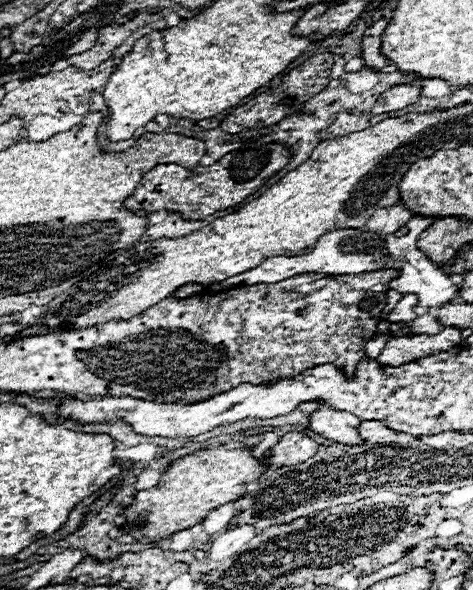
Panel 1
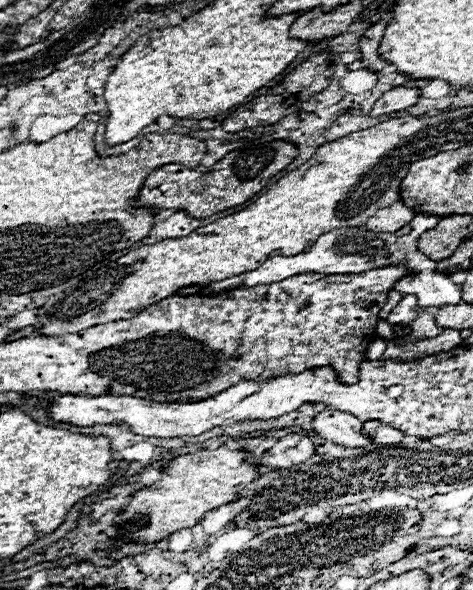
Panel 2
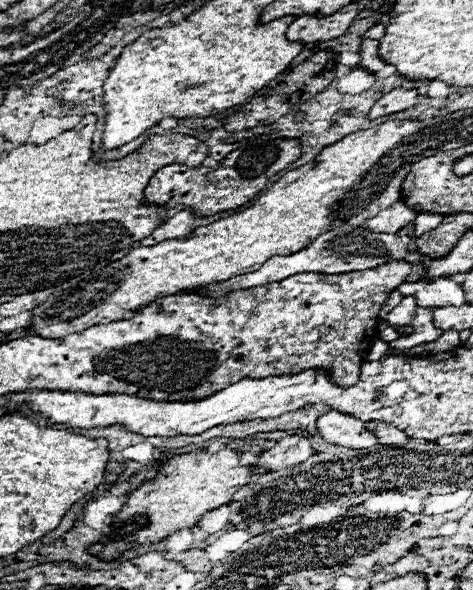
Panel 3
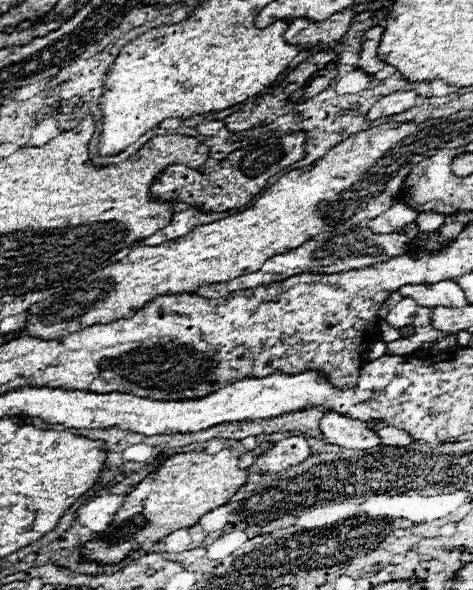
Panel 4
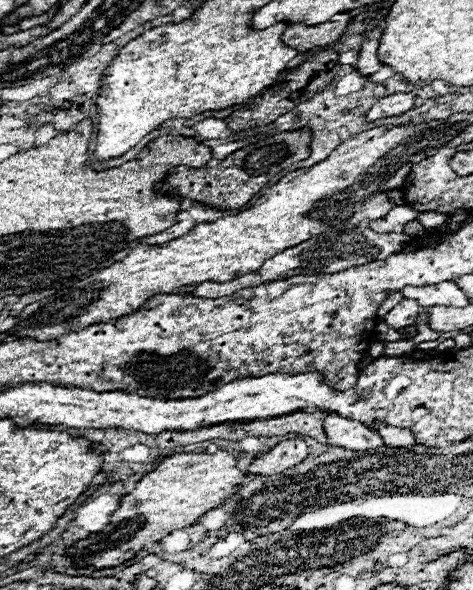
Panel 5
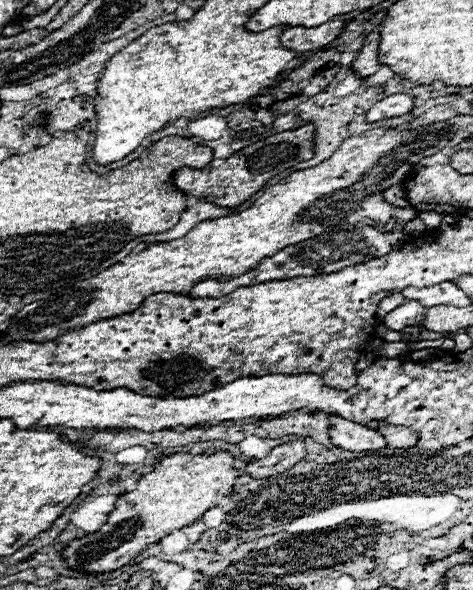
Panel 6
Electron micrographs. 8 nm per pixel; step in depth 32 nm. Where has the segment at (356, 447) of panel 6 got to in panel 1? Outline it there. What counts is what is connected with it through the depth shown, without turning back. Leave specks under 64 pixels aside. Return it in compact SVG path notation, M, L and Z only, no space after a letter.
M322 406L310 416L310 428L316 434L348 446L366 444L366 440L358 434L358 426L360 426L360 420L356 416L334 410L330 406Z

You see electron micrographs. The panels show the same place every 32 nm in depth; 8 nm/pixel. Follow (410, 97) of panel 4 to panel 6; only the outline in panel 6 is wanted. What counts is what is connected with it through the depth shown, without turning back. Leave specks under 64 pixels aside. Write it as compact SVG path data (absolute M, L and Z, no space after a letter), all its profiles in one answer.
M392 94L386 96L384 100L376 102L368 114L366 114L366 122L378 122L378 120L386 120L386 118L398 118L408 114L414 108L414 98L410 94Z

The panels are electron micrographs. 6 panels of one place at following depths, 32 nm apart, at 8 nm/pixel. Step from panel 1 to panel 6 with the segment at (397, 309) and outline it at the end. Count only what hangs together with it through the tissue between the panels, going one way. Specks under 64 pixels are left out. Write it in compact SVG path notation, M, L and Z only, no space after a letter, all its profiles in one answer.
M406 300L402 306L394 308L394 310L384 318L384 326L398 332L398 330L402 330L402 328L406 328L406 326L418 324L422 312L424 312L424 308L422 308L416 300Z

